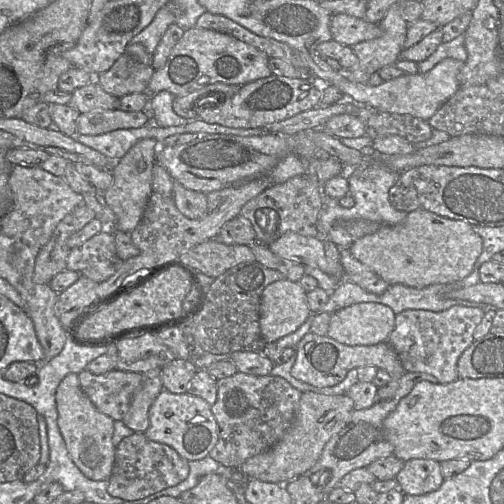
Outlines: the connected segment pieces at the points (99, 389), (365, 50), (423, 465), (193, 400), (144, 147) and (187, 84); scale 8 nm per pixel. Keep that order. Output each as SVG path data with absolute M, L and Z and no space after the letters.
M117 368L94 374L84 369L78 373L78 378L83 392L100 412L113 420L121 420L142 382L143 374Z
M400 3L388 10L379 26L382 30L379 37L351 47L358 62L349 69L342 68L342 74L348 80L368 83L381 68L395 65L401 57L409 24L401 15Z
M410 459L395 478L404 495L423 495L440 488L445 480L440 462L432 459Z
M162 390L149 408L149 425L143 432L149 439L167 444L188 461L209 456L218 440L218 424L211 405L189 393L171 393Z
M152 138L138 141L121 159L112 162L113 182L103 192L108 206L116 216L114 231L131 233L142 219L148 199L153 193L153 168L160 143Z
M194 26L185 30L164 66L153 72L146 93L168 91L175 97L185 96L209 84L245 85L272 74L264 52L231 35Z

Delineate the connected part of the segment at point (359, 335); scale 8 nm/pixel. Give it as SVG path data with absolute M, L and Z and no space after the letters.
M356 303L332 314L327 336L350 346L386 342L395 318L393 310L383 304Z

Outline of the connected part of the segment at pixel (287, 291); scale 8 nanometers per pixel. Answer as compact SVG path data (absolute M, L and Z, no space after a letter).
M287 279L269 284L261 295L260 330L268 343L296 331L311 315L306 291Z

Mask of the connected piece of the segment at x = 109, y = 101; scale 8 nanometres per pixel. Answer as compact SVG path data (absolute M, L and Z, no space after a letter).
M93 79L87 85L72 92L68 105L79 113L94 109L112 110L118 108L119 99L105 92L96 79Z

